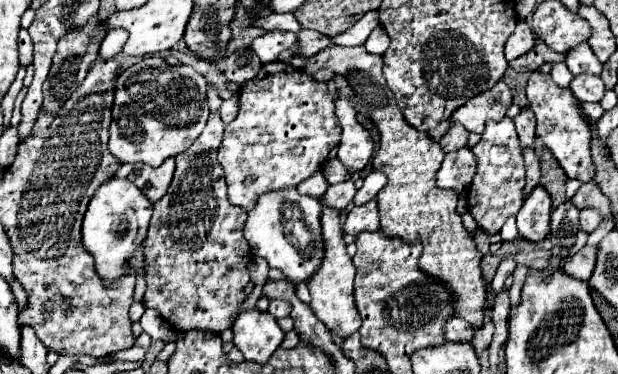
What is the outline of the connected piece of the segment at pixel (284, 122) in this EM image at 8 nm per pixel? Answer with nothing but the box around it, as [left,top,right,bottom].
[218,63,340,209]

